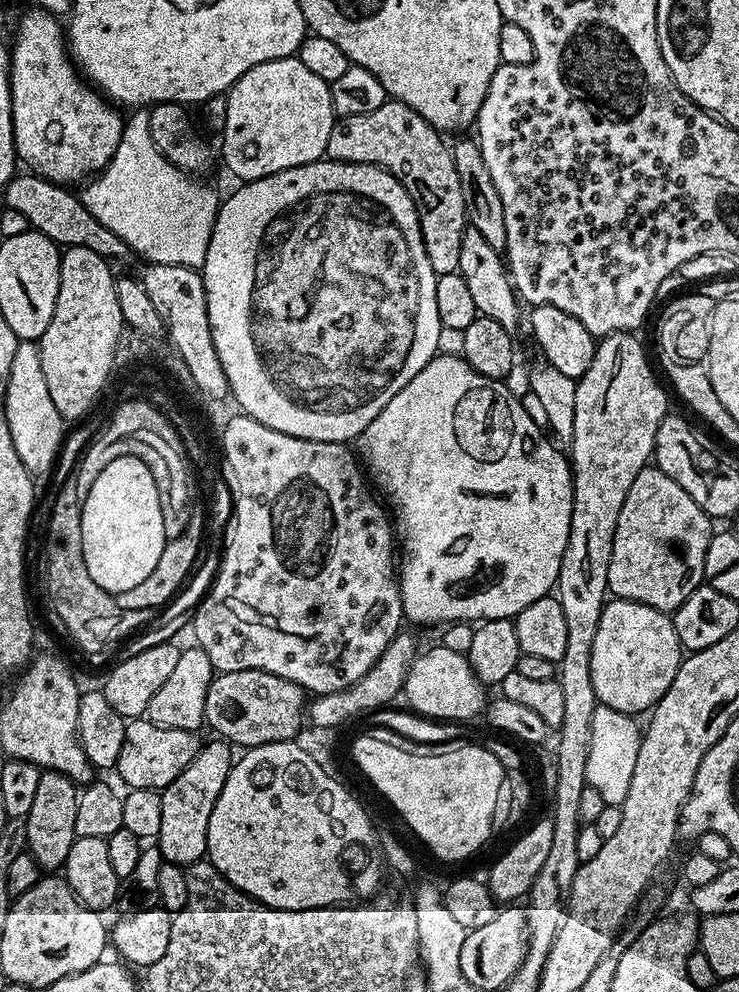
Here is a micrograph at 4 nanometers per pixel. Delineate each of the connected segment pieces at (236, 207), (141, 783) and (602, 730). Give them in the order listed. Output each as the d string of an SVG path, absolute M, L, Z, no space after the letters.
M321 158L313 164L282 170L266 178L249 180L239 185L240 189L229 200L221 203L220 211L212 227L210 246L204 259L204 285L210 330L214 338L214 350L218 350L218 362L226 370L228 391L231 399L240 403L239 411L252 416L262 426L290 434L294 438L306 438L314 442L355 441L364 433L366 426L378 418L378 414L426 366L438 355L442 329L438 318L438 301L434 299L436 272L426 258L426 246L422 242L422 230L418 226L418 214L410 194L386 170L369 164L347 164Z
M134 718L127 723L126 738L116 763L116 774L129 789L163 790L194 760L202 747L196 732L160 727L147 718Z
M597 703L594 718L590 722L590 754L586 757L587 787L602 794L606 804L623 804L630 790L630 777L638 763L638 750L642 739L641 725L636 725L631 715L619 712L610 706Z

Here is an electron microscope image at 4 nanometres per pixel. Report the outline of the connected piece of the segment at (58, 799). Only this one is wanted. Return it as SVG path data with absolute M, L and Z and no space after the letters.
M41 771L38 791L30 805L30 814L24 820L26 850L41 869L60 870L64 867L66 854L70 854L70 846L77 837L74 830L74 814L78 810L77 795L78 785L68 776L61 772Z

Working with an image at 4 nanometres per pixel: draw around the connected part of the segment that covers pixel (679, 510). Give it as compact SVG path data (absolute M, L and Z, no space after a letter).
M655 466L644 468L622 502L610 554L608 590L617 600L633 600L659 612L676 612L694 590L705 583L706 546L714 534L713 521L670 478Z

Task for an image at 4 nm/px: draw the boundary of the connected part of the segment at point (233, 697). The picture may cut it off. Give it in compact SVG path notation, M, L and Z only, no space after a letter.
M238 670L219 673L213 677L206 692L204 718L205 725L210 726L217 737L246 750L274 741L291 740L299 737L300 727L306 724L306 693L294 682L268 671Z

